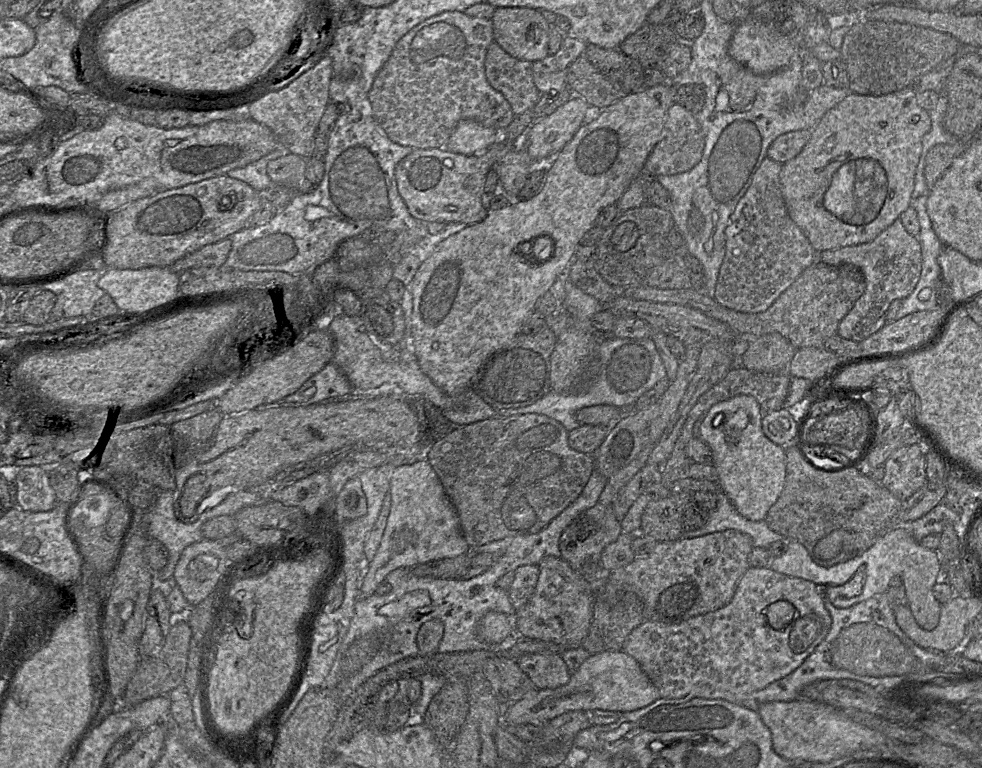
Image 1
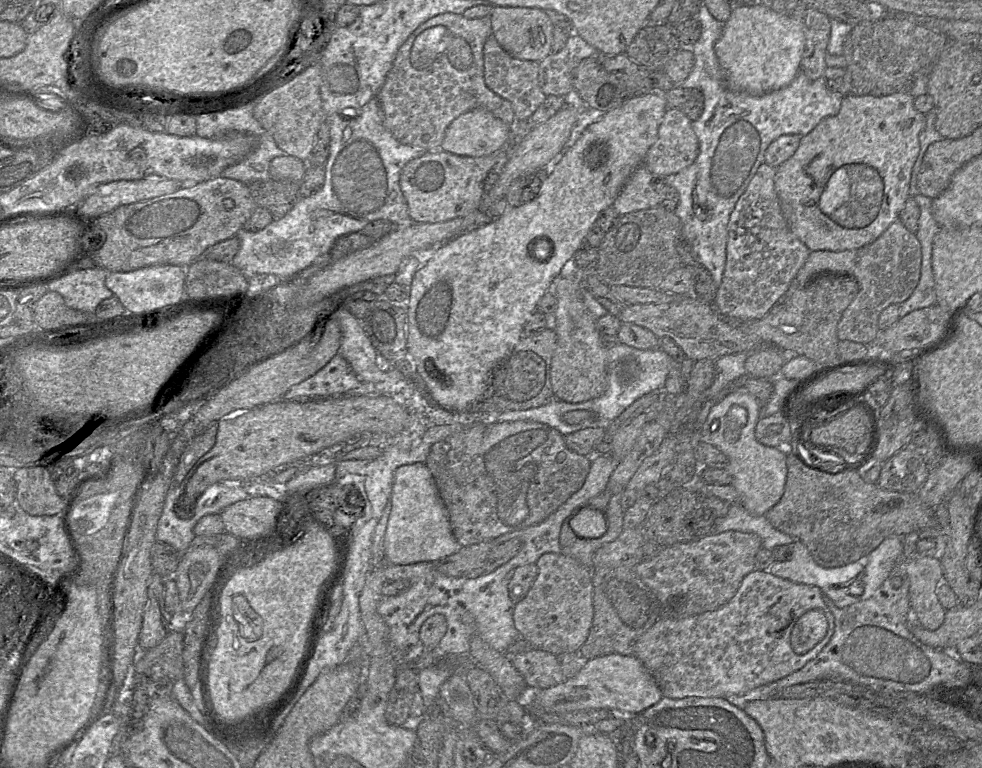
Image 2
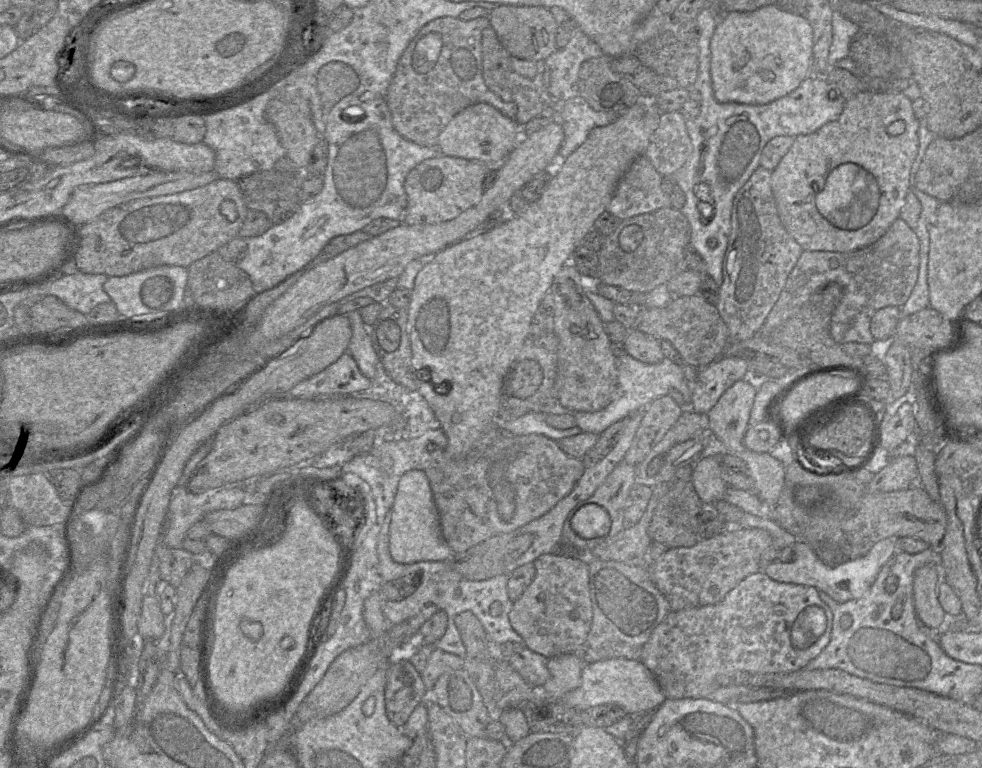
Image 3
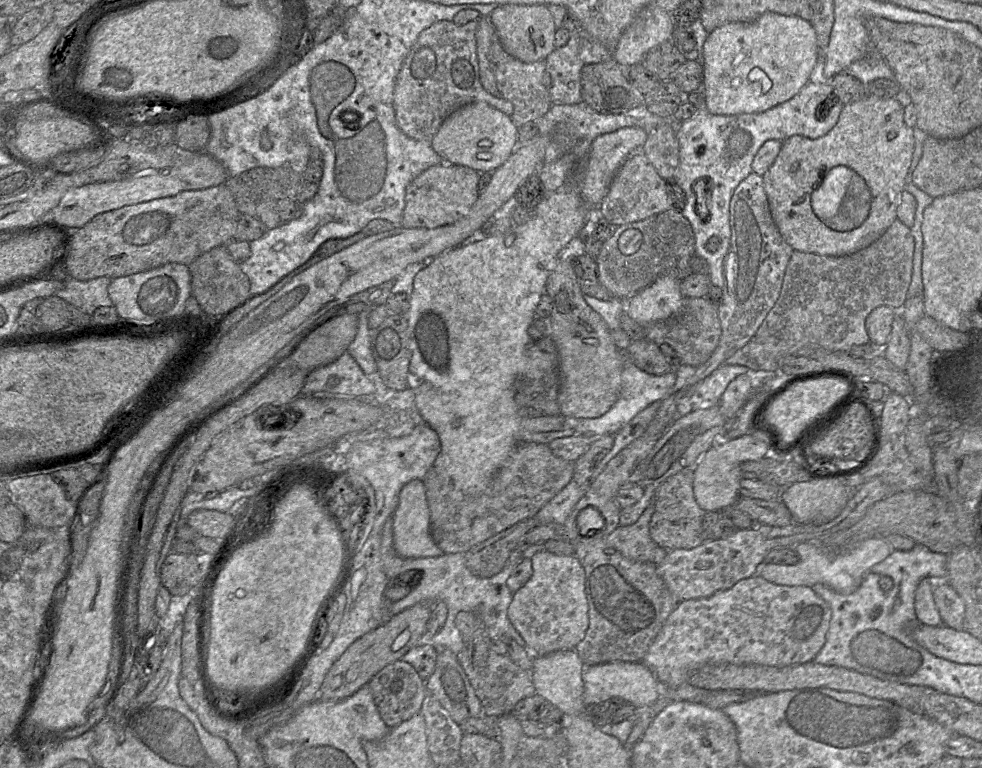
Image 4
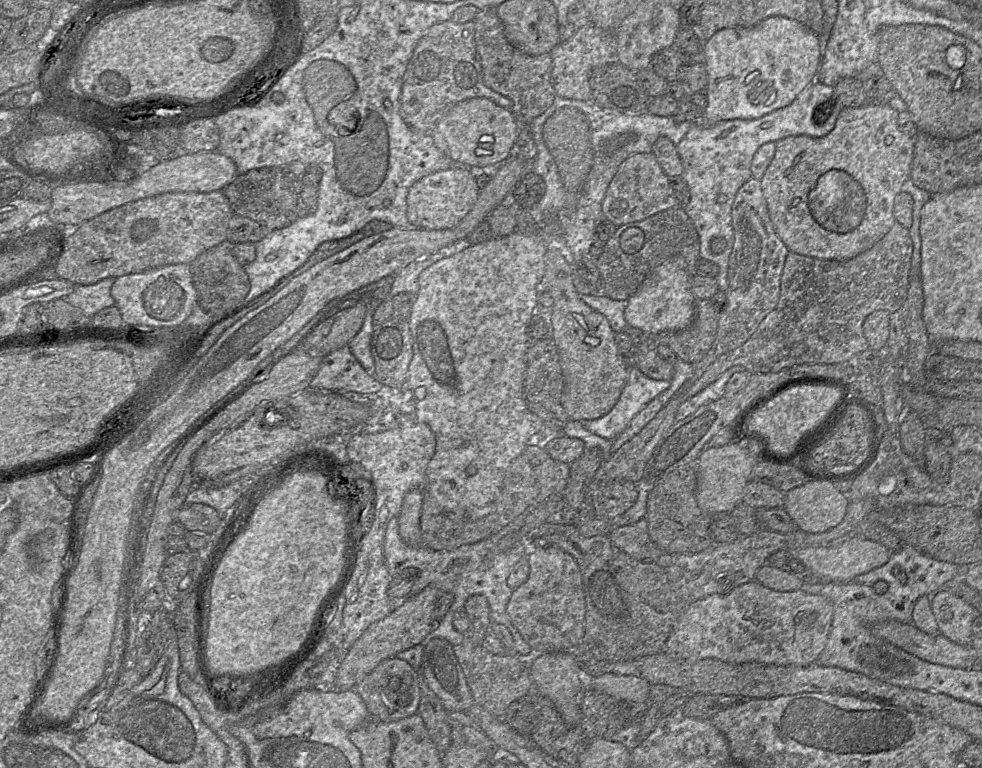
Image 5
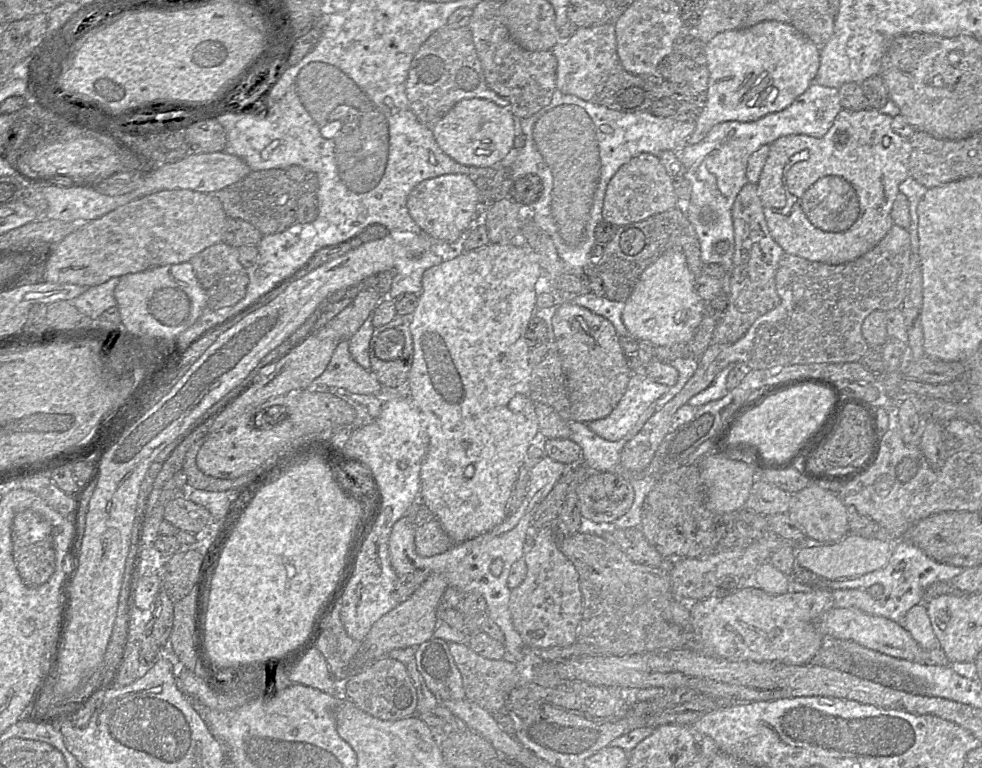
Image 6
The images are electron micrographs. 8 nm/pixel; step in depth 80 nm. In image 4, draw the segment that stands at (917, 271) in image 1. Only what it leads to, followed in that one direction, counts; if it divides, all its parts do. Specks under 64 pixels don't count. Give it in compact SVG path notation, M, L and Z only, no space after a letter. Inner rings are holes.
M896 218L875 242L852 254L822 256L793 251L775 305L751 340L723 364L741 365L752 371L776 372L779 359L785 356L809 356L814 349L849 352L855 345L869 343L865 326L868 315L880 306L899 311L906 300L912 278L914 246L910 228Z

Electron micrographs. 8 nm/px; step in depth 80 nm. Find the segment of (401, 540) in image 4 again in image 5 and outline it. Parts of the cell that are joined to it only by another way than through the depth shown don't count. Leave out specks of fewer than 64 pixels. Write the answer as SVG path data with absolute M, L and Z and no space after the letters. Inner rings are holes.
M413 488L406 492L399 513L399 534L411 546L424 546L420 530L420 515L423 503L423 488Z

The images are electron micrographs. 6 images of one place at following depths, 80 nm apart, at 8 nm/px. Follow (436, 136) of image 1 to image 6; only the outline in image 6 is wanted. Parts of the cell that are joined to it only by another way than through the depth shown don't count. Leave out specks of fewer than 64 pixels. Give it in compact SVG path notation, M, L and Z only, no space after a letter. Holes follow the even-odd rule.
M444 26L430 35L414 56L406 81L409 106L418 121L429 129L459 101L481 98L510 109L510 102L487 84L468 26L451 29Z

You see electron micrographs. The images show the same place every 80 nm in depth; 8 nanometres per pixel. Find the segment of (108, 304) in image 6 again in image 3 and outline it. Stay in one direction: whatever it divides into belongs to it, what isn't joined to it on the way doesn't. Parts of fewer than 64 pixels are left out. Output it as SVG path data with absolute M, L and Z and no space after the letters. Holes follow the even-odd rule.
M78 271L72 275L62 275L40 287L39 295L55 296L69 308L87 315L97 305L111 302L103 288L107 279L108 276L104 274L86 274Z

